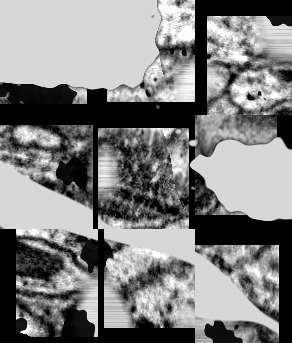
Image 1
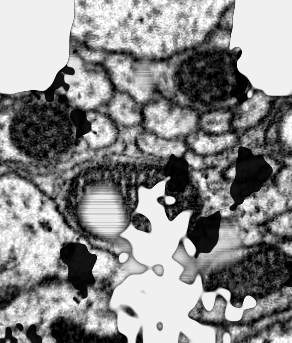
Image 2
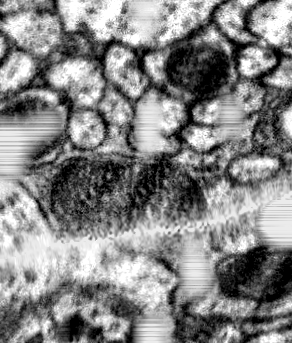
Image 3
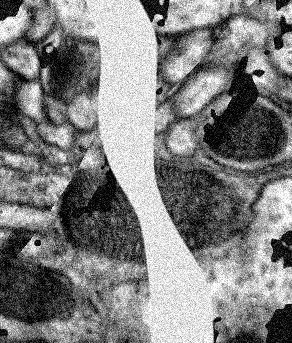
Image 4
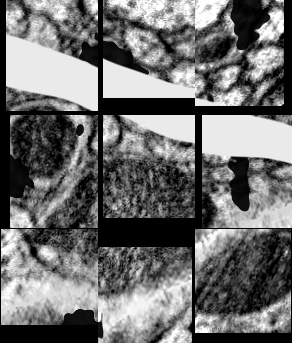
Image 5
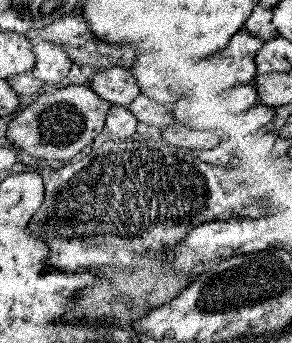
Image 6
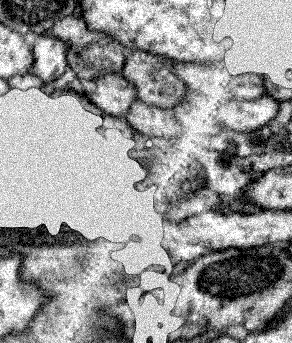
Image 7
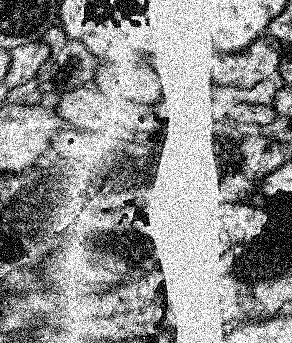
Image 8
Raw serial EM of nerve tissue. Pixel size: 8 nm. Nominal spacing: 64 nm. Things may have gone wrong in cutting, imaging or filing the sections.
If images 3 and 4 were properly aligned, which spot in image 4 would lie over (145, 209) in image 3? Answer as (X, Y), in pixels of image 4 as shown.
(114, 220)

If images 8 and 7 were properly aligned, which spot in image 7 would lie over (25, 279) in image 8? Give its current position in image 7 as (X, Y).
(30, 289)

